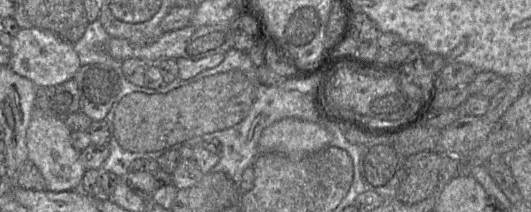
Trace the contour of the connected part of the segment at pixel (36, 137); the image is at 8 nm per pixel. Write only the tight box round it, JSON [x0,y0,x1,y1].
[26,98,87,192]

